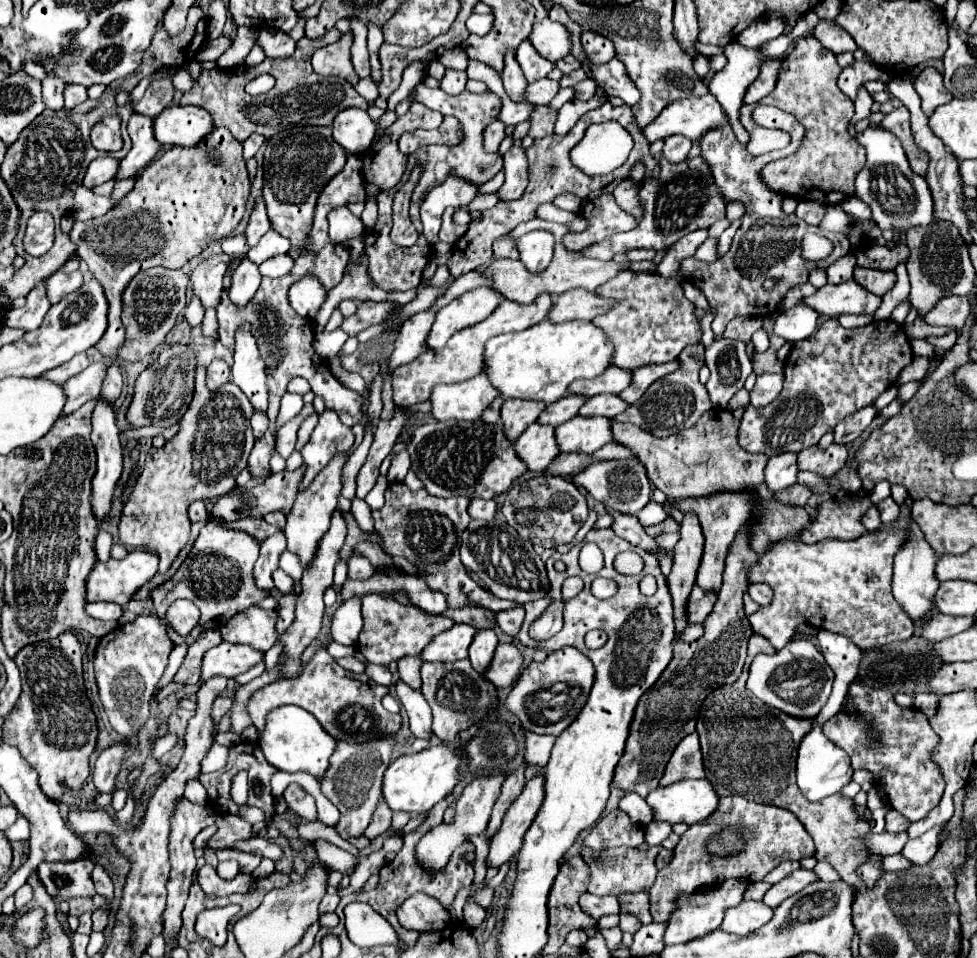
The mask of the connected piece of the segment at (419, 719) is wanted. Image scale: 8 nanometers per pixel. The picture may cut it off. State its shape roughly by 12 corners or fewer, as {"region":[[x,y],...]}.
{"region":[[395,684],[415,738],[431,740],[431,708],[419,690]]}

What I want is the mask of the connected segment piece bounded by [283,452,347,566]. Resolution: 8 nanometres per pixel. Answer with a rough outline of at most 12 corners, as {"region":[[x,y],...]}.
{"region":[[339,452],[287,514],[287,550],[307,566],[341,494]]}

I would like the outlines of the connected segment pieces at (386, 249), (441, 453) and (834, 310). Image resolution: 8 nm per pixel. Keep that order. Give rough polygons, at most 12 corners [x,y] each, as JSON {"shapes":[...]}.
{"shapes":[[[395,188],[377,196],[379,222],[367,248],[369,276],[387,292],[405,292],[421,280],[429,242],[413,248],[391,242]],[[429,422],[407,440],[433,496],[495,498],[527,472],[503,428]],[[855,280],[825,284],[803,304],[821,316],[873,314],[881,298]]]}

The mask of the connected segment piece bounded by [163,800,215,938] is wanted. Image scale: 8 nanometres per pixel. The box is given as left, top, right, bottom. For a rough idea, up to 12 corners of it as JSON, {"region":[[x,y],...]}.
{"region":[[181,800],[171,820],[165,932],[181,928],[195,872],[193,838],[215,824],[209,804]]}

